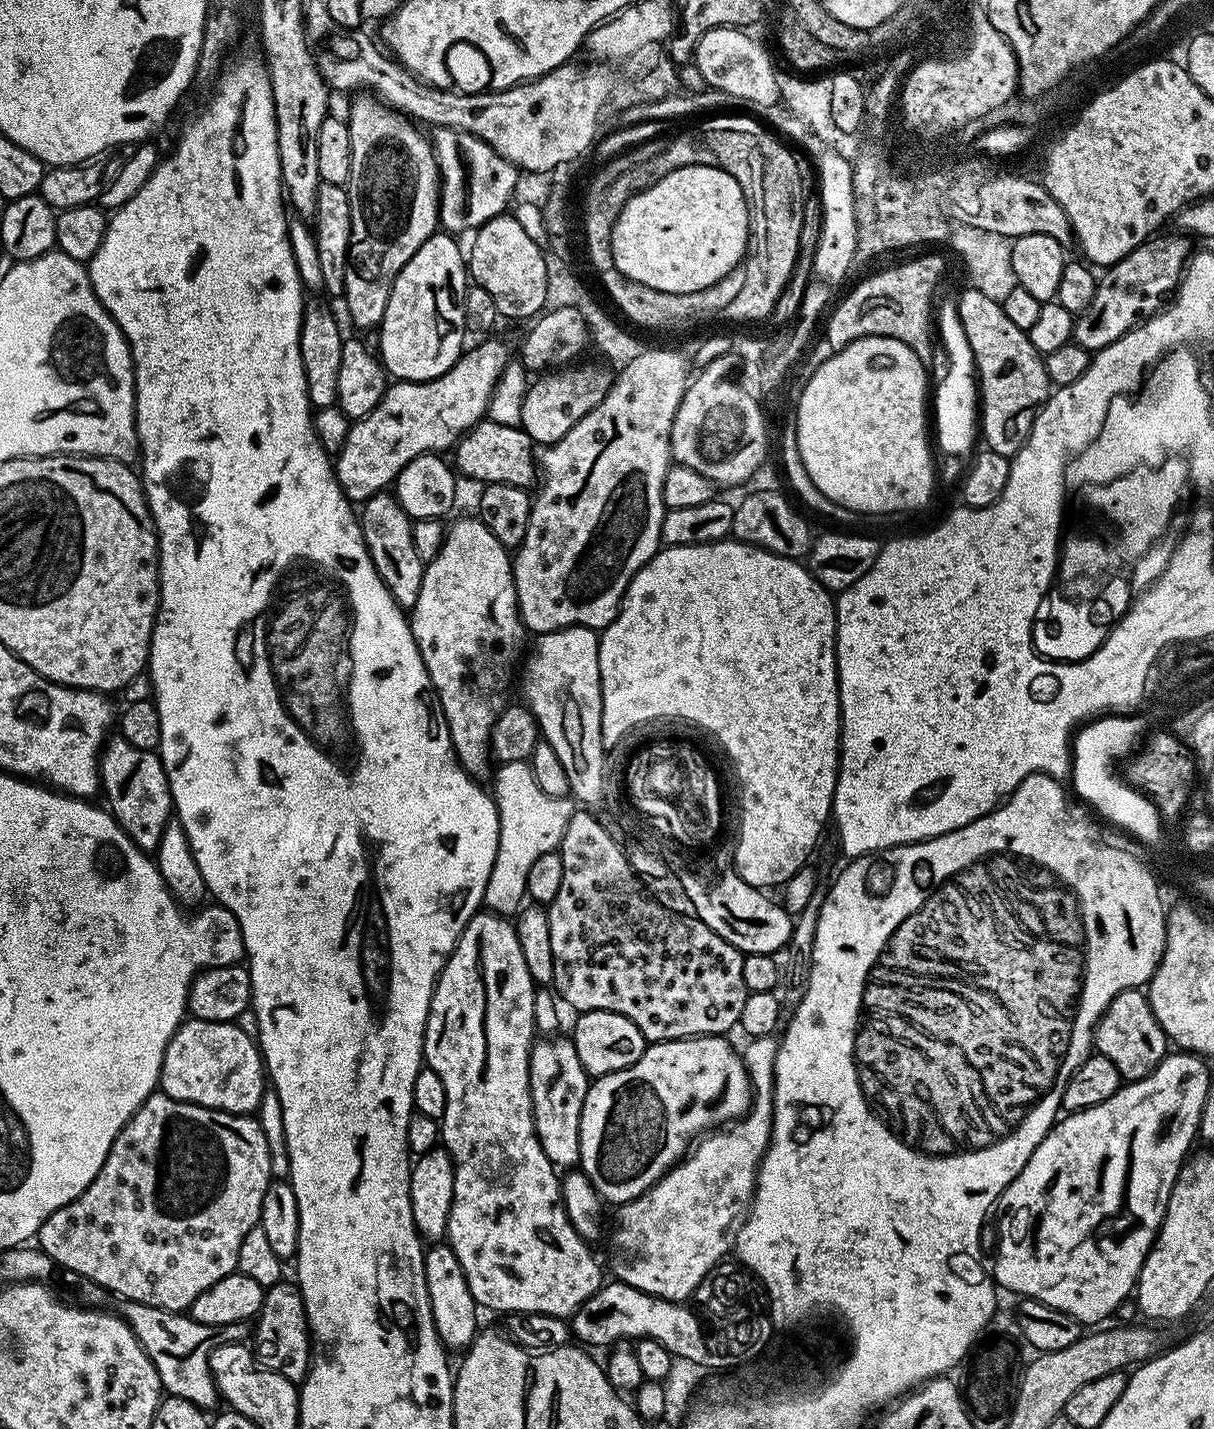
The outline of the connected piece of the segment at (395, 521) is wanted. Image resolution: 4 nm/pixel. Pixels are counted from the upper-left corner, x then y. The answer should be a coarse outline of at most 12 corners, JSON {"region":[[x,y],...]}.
{"region":[[391,491],[359,509],[360,533],[397,604],[418,602],[425,561]]}

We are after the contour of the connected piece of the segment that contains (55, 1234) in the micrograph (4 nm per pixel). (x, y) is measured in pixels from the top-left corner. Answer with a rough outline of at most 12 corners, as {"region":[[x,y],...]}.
{"region":[[157,1090],[42,1222],[73,1277],[183,1313],[273,1179],[255,1115]]}

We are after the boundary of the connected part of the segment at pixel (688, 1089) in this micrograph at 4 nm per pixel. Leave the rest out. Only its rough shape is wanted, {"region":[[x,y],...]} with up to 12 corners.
{"region":[[723,1035],[589,1083],[579,1167],[613,1206],[751,1105]]}

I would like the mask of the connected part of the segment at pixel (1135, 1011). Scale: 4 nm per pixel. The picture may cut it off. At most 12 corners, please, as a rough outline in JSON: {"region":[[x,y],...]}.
{"region":[[1147,995],[1115,996],[1094,1048],[1131,1082],[1150,1075],[1170,1041]]}

